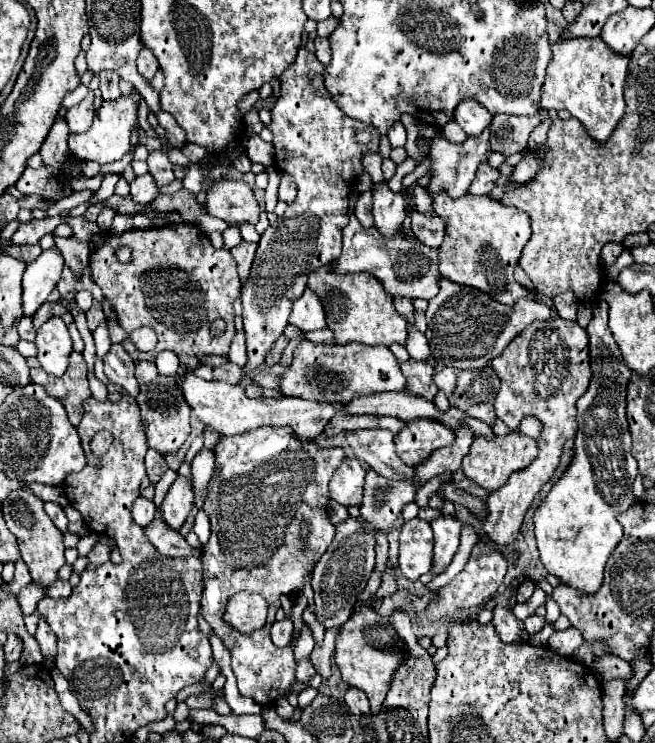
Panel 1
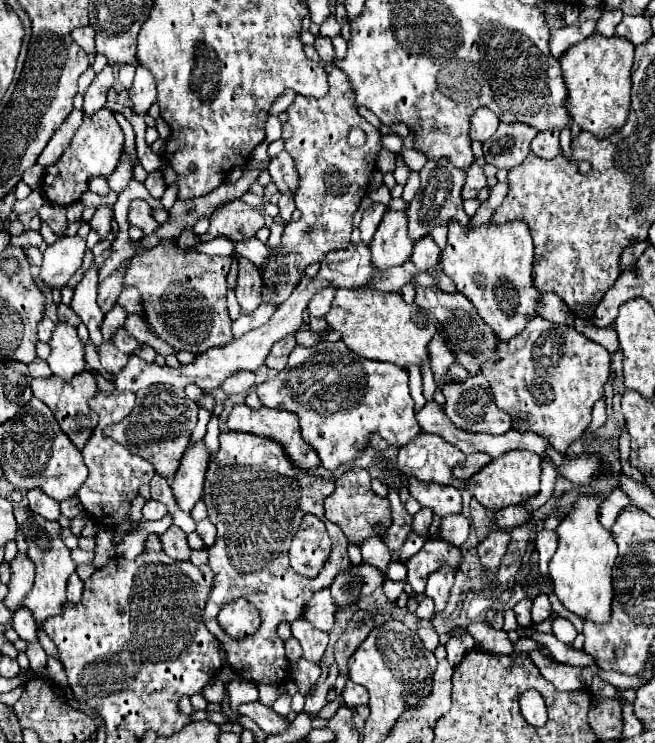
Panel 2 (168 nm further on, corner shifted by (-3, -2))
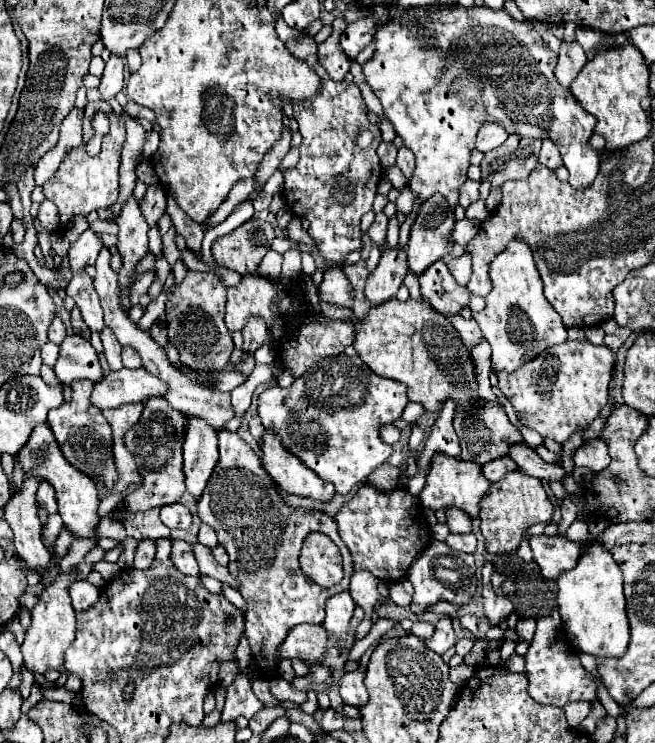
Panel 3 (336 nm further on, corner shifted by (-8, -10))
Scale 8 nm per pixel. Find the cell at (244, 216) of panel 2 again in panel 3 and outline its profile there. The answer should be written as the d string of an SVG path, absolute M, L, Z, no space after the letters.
M250 219L232 233L218 237L212 245L212 257L226 269L240 275L252 275L270 249L274 237L274 229L268 221Z

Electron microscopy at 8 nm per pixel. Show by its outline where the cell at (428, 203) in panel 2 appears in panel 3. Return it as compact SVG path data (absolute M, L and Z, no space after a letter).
M440 195L430 197L420 207L406 249L408 267L414 275L422 275L432 263L444 259L452 251L454 241L450 233L454 223L456 219Z

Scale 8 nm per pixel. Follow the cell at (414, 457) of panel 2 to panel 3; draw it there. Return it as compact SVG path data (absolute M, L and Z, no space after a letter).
M436 453L432 457L432 469L426 477L426 485L420 493L420 501L426 509L450 509L450 507L458 507L462 511L466 511L466 515L470 519L476 519L480 513L480 501L486 497L486 493L490 493L490 481L482 475L482 467L478 467L478 463L470 463L470 461L462 461L462 459L454 459L442 453Z

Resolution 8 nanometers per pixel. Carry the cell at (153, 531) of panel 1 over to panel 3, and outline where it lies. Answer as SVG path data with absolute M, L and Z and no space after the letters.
M172 539L172 555L170 555L174 567L178 571L182 571L184 575L194 575L194 577L200 577L200 571L198 571L198 563L194 559L194 553L192 553L192 545L186 543L186 541L176 541Z

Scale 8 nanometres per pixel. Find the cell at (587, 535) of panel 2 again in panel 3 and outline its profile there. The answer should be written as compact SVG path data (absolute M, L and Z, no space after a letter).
M594 541L582 553L578 565L558 577L558 609L566 631L576 639L578 651L590 653L594 657L622 657L626 653L626 647L630 643L630 623L626 617L626 599L622 593L622 571L618 569L610 551L606 551L600 543Z

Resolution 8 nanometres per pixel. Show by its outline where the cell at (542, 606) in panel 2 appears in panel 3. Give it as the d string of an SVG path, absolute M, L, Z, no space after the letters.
M554 611L548 617L536 619L538 627L534 639L524 655L526 661L526 677L528 677L528 695L540 705L554 705L564 707L572 701L594 701L596 699L596 681L594 677L582 667L578 651L568 651L566 631L562 627L560 615Z

